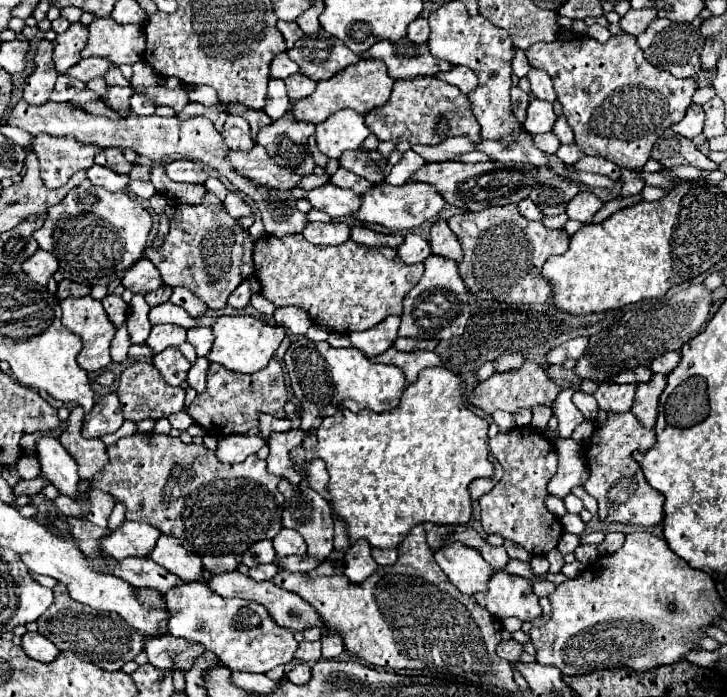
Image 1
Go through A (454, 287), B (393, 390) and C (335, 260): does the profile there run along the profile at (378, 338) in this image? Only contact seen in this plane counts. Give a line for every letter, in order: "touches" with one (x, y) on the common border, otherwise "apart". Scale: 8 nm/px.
A: touches (398, 326)
B: touches (360, 351)
C: touches (374, 325)

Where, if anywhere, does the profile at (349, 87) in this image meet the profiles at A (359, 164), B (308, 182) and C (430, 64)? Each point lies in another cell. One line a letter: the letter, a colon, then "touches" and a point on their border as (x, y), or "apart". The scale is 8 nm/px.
A: apart
B: apart
C: touches (384, 63)

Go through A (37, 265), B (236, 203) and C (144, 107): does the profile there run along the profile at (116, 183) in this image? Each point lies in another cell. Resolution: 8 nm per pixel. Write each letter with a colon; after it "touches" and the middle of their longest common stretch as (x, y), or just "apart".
A: apart
B: apart
C: apart

